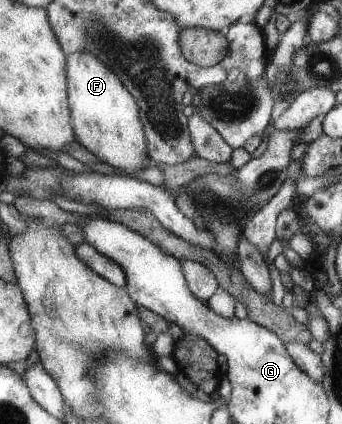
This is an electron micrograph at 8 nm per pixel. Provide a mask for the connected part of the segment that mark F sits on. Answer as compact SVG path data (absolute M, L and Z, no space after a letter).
M75 51L65 59L69 78L70 117L77 144L101 162L133 175L147 166L147 140L138 103L117 75L97 55Z

